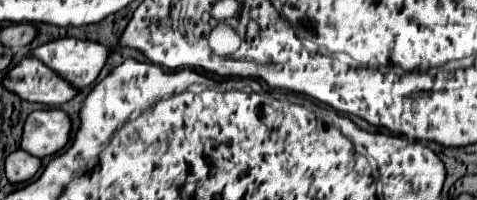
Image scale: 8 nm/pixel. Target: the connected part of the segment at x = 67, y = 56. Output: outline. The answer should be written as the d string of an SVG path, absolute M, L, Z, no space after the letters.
M65 37L41 45L31 55L43 61L53 71L57 71L77 89L83 89L99 77L101 69L105 67L111 55L111 47L101 45L97 41Z

